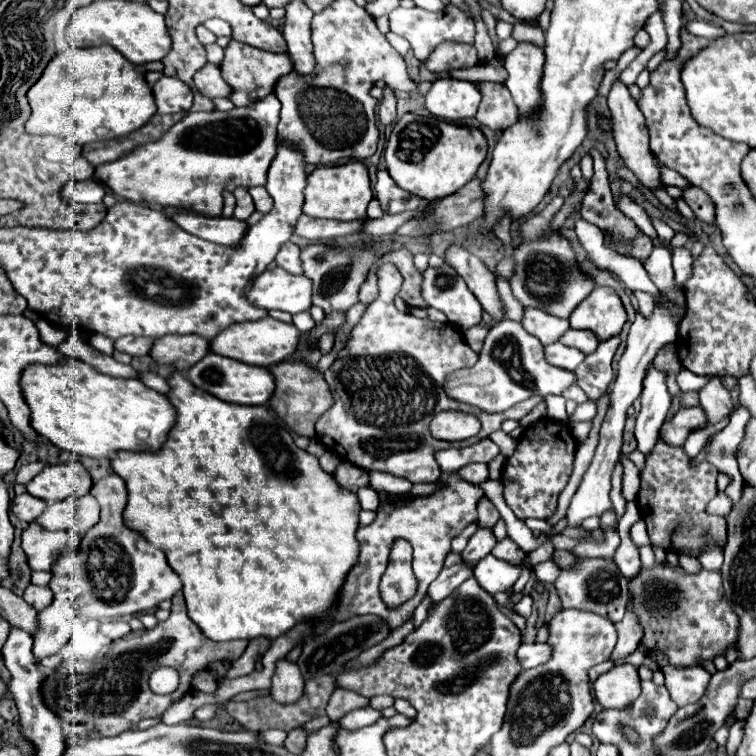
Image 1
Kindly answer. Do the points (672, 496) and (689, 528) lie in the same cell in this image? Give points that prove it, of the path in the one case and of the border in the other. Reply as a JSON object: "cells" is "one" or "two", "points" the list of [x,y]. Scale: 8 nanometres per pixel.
{"cells":"one","points":[[682,512]]}

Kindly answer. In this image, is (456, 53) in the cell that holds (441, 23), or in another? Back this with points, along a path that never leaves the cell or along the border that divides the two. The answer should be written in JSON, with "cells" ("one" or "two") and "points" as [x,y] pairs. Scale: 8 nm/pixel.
{"cells":"two","points":[[424,66],[432,55],[433,49],[436,49],[444,42],[454,41],[474,45]]}

